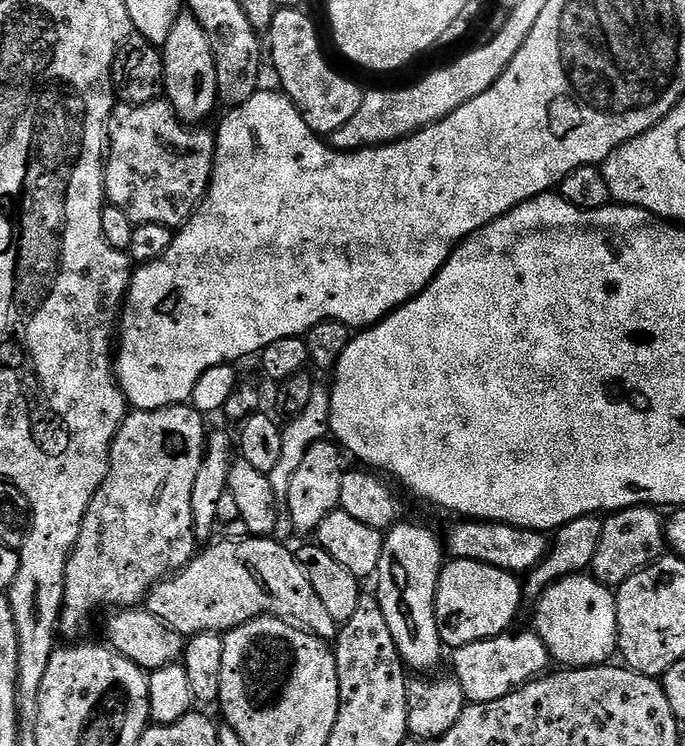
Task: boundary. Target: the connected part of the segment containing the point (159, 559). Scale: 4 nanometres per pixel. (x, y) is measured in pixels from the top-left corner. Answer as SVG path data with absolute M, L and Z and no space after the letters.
M191 403L175 404L162 410L129 411L112 443L108 455L108 473L98 486L78 542L66 562L64 605L60 611L58 632L65 641L76 642L92 624L92 615L99 608L119 610L134 608L145 603L148 591L159 582L185 568L198 551L196 527L192 525L190 498L194 494L194 478L202 466L206 443L205 413Z

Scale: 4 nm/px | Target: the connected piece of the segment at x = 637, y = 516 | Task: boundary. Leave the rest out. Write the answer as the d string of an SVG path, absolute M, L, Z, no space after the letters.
M639 504L633 508L623 508L603 517L602 538L598 551L594 554L590 574L599 584L617 589L620 585L642 569L650 567L666 552L666 520L659 516L655 507Z

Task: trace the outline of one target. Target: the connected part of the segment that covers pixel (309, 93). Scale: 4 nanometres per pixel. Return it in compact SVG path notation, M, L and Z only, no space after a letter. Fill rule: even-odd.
M282 8L276 11L271 28L266 32L266 44L272 47L272 68L280 79L279 87L289 96L302 114L302 122L310 126L321 138L331 137L338 126L346 126L358 106L362 106L365 93L352 80L339 76L328 65L324 52L320 49L320 36L316 24L300 8ZM268 36L268 40L267 40Z

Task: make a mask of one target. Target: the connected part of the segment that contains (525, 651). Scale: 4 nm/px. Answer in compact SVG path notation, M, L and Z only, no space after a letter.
M535 631L520 632L516 637L512 634L495 636L482 642L470 642L466 646L455 649L452 655L451 675L462 686L464 699L468 704L481 704L482 702L494 702L498 698L506 698L516 688L531 685L537 676L545 675L550 668L548 647L540 641Z

